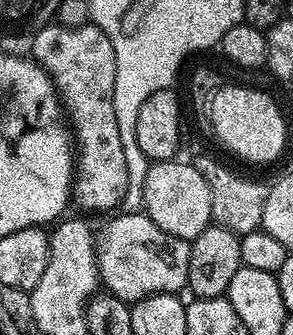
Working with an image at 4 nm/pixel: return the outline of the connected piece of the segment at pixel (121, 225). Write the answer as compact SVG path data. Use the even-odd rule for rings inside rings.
M120 212L112 217L116 216L105 224L104 231L99 231L96 243L103 289L129 304L152 294L179 295L180 289L183 291L188 285L191 245L180 238L169 238L143 212Z

